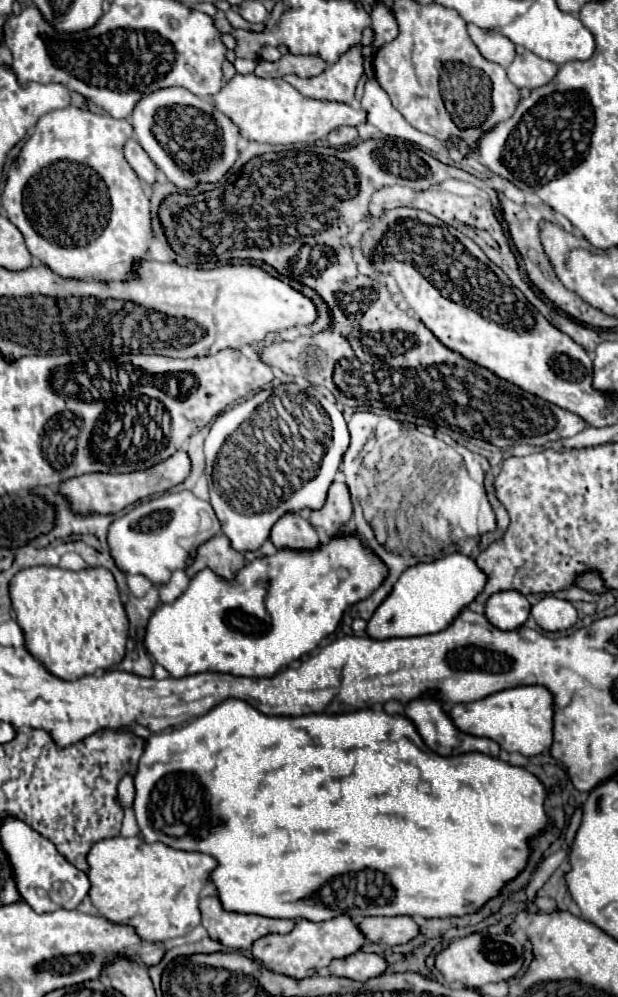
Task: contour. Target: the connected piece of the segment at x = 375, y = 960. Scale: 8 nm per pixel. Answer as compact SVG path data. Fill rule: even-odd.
M358 951L346 959L334 959L330 963L330 973L336 977L348 977L354 981L366 981L366 979L374 979L378 975L384 975L386 971L386 959L376 955L376 953L364 953Z

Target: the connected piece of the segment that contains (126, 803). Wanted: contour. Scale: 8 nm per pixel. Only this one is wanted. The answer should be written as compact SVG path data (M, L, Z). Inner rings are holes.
M126 775L118 785L118 803L122 809L132 809L134 805L134 781L132 775Z

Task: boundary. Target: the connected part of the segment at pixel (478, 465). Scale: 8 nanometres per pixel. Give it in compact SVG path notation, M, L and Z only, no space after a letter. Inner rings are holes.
M460 446L456 449L464 460L469 474L479 483L483 483L486 472L490 469L487 459L479 454L469 451L467 448Z

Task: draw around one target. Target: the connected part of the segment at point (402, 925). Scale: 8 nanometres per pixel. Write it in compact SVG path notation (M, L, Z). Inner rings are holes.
M366 917L358 927L366 939L384 945L404 945L420 933L412 917Z

